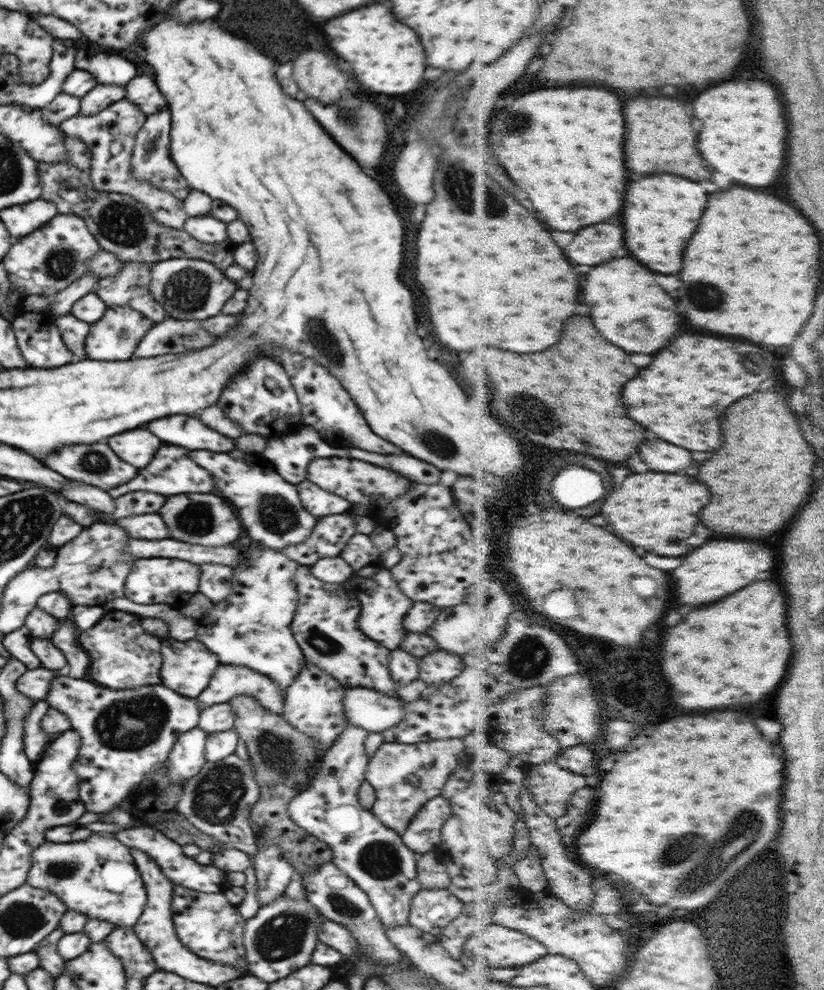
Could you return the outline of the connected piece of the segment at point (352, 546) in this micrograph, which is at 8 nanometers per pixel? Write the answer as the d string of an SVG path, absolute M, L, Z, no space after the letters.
M356 533L346 543L339 554L356 572L364 566L382 565L381 553L376 550L372 539L367 534Z

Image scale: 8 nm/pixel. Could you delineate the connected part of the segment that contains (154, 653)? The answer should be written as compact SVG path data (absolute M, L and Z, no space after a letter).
M114 610L104 614L98 624L78 636L80 646L92 658L88 672L97 685L114 690L162 685L161 638L150 636L141 625L141 619L139 615Z

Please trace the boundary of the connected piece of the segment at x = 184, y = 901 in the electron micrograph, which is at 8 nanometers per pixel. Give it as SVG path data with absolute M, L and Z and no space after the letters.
M174 885L171 909L174 912L172 918L178 938L188 950L191 950L200 958L206 958L206 960L212 960L212 962L216 960L218 964L234 964L236 968L242 968L244 974L248 974L248 970L246 970L246 953L243 945L243 932L246 926L245 918L239 913L239 907L230 904L223 893L198 892Z

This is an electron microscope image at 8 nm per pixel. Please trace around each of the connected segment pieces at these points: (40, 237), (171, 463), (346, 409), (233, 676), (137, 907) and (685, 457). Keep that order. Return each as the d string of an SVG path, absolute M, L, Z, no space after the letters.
M58 213L40 229L14 240L1 263L8 280L20 292L52 297L58 291L87 274L87 260L92 259L102 249L94 236L90 235L85 220L81 216Z
M166 444L158 450L158 456L152 458L152 462L142 468L142 474L138 472L138 476L134 480L130 480L128 484L122 484L118 488L112 488L108 494L112 498L118 498L126 492L156 492L156 494L164 494L164 496L174 496L174 494L186 494L186 492L214 492L214 480L210 478L210 474L204 468L198 468L198 464L194 464L188 456L186 448L178 448L172 444Z
M275 348L273 352L282 358L282 366L288 372L292 386L297 392L302 407L300 420L303 424L314 427L323 439L326 438L328 442L338 442L340 446L354 446L354 448L366 450L366 452L382 455L394 455L402 452L398 446L382 440L380 436L376 436L372 432L363 413L341 385L341 381L332 376L321 364L314 364L313 360L305 356L304 362L302 362L302 356L288 348L284 348L284 350Z
M221 663L208 687L197 696L200 711L219 703L228 703L233 696L250 695L259 700L262 708L280 717L284 714L285 695L276 683L248 668Z
M114 831L93 832L86 840L62 844L45 840L32 851L25 884L55 894L68 911L112 922L116 929L133 928L147 903L145 884L131 849L117 839Z
M648 438L648 442L642 444L642 458L658 472L680 472L694 464L690 450L664 438Z

